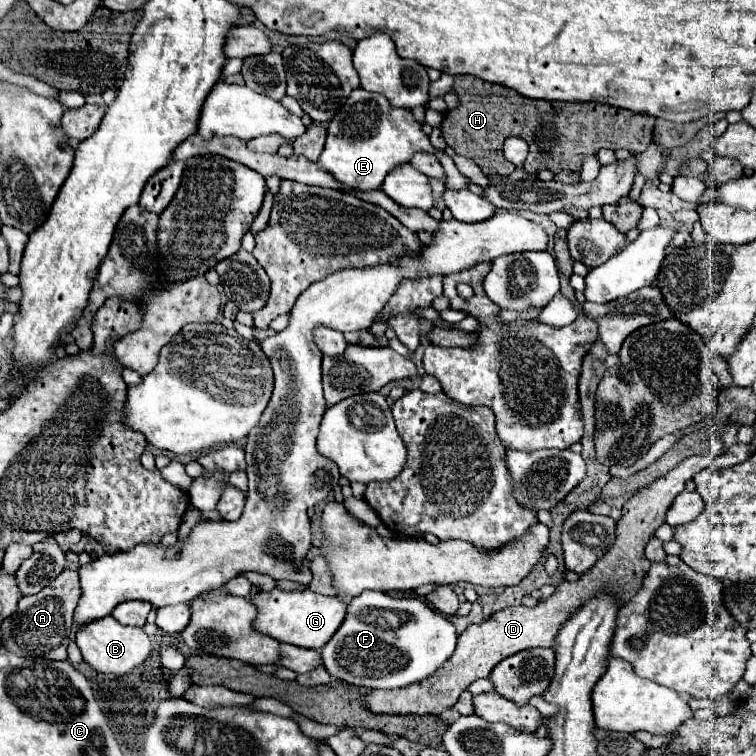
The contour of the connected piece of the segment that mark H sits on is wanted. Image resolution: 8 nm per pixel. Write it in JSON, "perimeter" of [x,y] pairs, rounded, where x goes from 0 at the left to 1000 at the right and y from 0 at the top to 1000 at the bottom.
{"perimeter":[[[611,99],[601,110],[601,120],[608,131],[608,139],[587,152],[585,160],[585,179],[590,189],[603,200],[603,205],[614,205],[624,210],[643,231],[677,231],[680,216],[675,216],[667,202],[664,192],[669,181],[690,181],[701,192],[701,202],[693,213],[693,224],[698,229],[712,229],[714,216],[717,224],[728,224],[730,229],[738,229],[743,224],[751,226],[767,226],[770,210],[780,202],[791,202],[796,194],[802,197],[831,197],[833,202],[854,200],[854,194],[862,187],[862,171],[865,171],[865,155],[847,152],[831,144],[815,144],[810,139],[794,139],[794,136],[749,136],[749,134],[720,134],[720,131],[698,131],[680,118],[672,118],[667,112],[646,110],[627,99]]]}

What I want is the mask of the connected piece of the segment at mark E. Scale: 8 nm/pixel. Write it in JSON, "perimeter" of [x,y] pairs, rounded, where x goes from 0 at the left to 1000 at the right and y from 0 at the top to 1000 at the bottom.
{"perimeter":[[[471,118],[439,155],[434,184],[418,218],[466,253],[497,253],[505,247],[508,234],[540,216],[550,200],[574,202],[574,194],[558,176],[556,163],[545,155],[545,147],[521,144],[505,126]]]}

